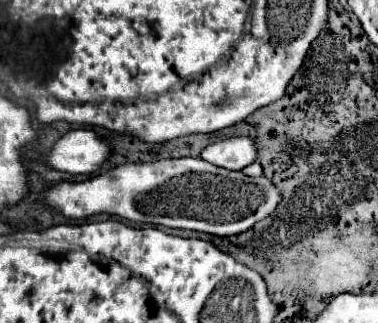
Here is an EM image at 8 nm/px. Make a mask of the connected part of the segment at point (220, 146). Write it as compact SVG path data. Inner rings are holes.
M241 135L241 137L231 137L207 145L201 157L217 167L241 171L243 167L257 161L257 153L259 153L257 141L251 139L249 135Z

